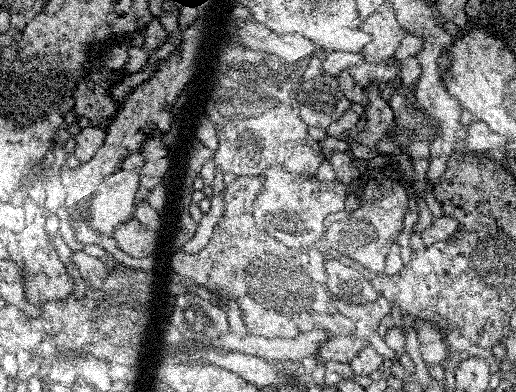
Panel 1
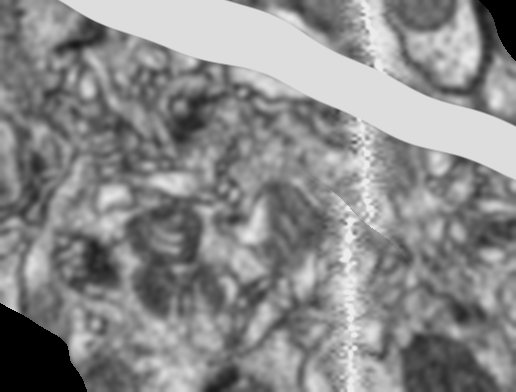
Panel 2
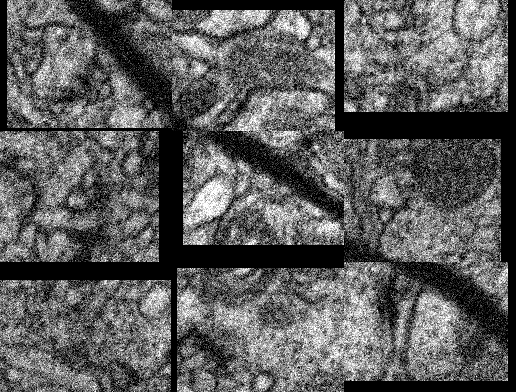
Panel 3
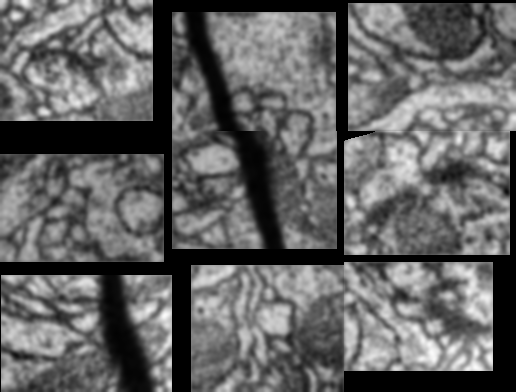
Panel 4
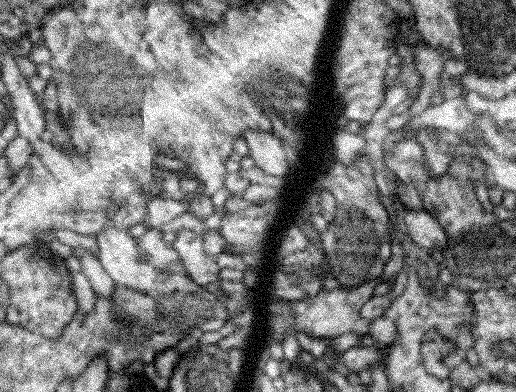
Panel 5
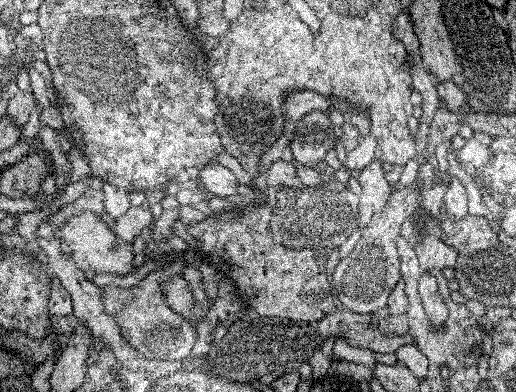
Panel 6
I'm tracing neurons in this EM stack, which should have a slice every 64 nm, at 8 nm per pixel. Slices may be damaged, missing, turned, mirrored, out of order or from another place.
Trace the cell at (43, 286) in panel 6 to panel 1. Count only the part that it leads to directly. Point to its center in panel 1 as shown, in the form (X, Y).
(31, 247)

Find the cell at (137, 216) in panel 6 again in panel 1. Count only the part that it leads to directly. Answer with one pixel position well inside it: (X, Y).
(137, 242)

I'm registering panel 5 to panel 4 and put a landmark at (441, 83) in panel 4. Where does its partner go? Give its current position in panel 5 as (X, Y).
(460, 106)

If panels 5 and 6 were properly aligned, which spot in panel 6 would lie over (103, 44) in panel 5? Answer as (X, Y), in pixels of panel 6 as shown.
(100, 26)

